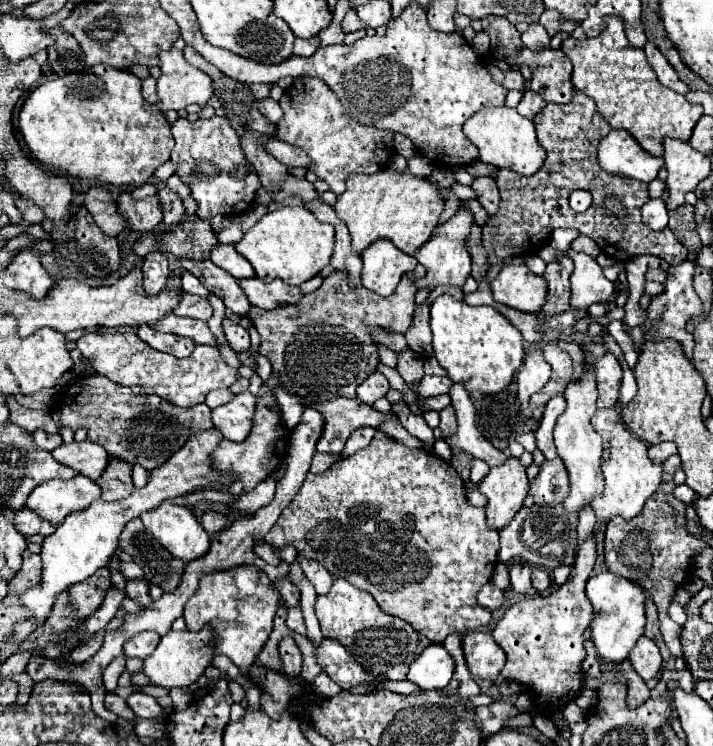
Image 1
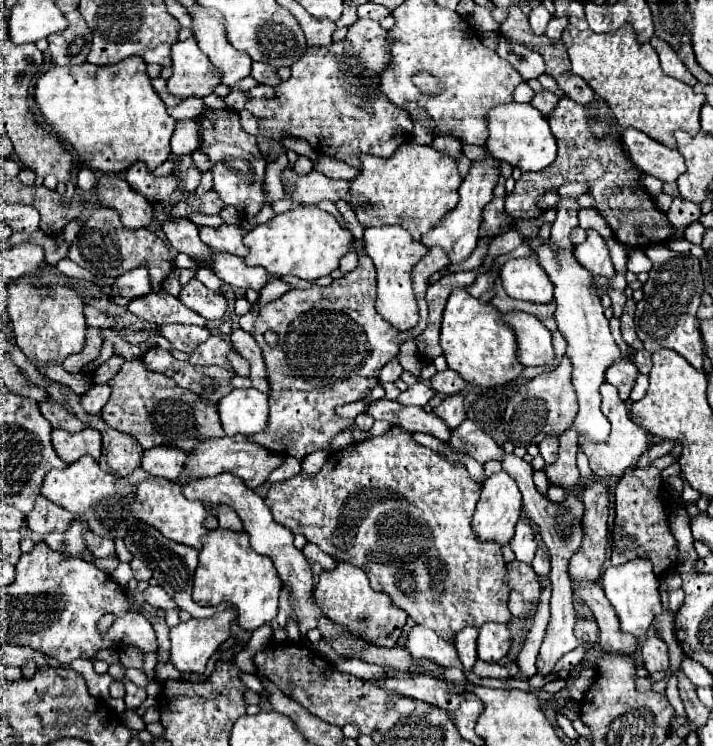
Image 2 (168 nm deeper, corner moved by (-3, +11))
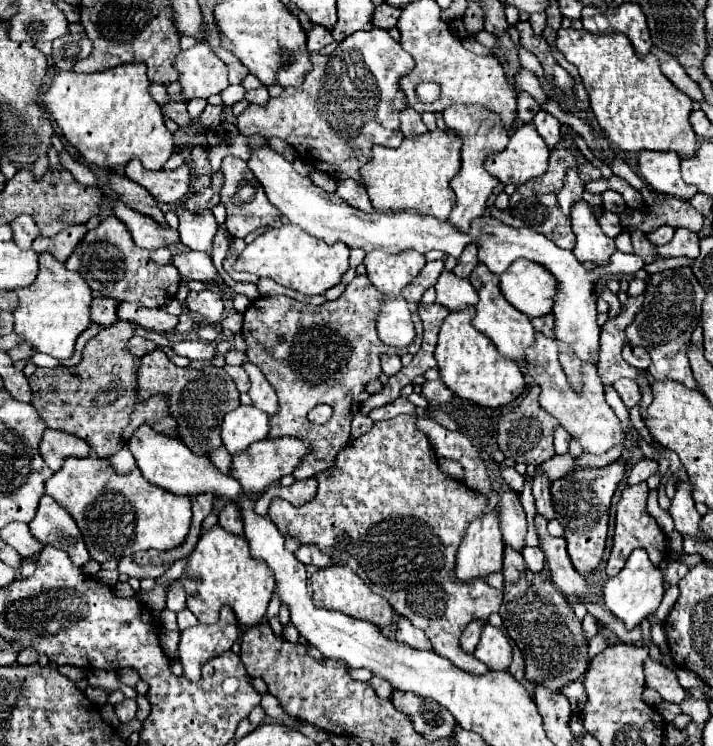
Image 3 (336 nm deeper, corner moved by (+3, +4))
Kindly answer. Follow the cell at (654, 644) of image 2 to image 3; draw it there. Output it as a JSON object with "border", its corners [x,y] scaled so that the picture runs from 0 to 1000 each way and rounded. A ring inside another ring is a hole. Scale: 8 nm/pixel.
{"border":[[[909,883],[903,891],[903,899],[906,899],[906,918],[917,921],[931,940],[957,942],[962,937],[962,926],[951,916],[948,902],[942,897]]]}

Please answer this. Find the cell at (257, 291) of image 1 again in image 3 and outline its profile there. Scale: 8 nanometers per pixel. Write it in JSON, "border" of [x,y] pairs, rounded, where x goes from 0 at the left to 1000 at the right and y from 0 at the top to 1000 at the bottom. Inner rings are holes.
{"border":[[[258,336],[241,342],[238,353],[250,361],[255,374],[278,374],[278,377],[300,377],[306,371],[303,358],[292,339],[281,336]]]}

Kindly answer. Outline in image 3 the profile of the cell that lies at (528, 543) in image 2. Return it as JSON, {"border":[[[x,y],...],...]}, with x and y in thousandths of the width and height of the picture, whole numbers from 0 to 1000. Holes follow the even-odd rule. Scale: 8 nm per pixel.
{"border":[[[704,650],[698,664],[701,664],[701,709],[707,717],[707,728],[724,739],[732,739],[735,717],[741,712],[738,688],[727,672],[727,664],[715,653]]]}

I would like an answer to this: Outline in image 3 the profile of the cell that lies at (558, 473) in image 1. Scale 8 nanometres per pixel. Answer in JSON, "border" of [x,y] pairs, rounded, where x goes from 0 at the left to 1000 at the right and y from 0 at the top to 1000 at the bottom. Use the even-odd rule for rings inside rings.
{"border":[[[785,570],[785,572],[780,572],[780,578],[777,578],[777,599],[780,599],[780,607],[794,607],[797,605],[797,594],[799,594],[799,583],[797,583],[797,578]]]}

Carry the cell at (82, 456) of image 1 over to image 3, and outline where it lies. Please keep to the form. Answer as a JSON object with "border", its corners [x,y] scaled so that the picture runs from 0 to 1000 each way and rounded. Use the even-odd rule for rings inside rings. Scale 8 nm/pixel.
{"border":[[[65,575],[56,591],[56,610],[73,631],[81,631],[93,613],[123,613],[126,599],[107,583]]]}

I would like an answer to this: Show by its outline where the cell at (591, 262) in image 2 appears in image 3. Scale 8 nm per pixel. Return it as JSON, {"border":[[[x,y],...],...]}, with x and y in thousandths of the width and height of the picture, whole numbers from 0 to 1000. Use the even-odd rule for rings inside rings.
{"border":[[[808,269],[799,280],[802,310],[808,312],[808,331],[805,342],[811,350],[853,350],[856,342],[864,336],[861,320],[850,318],[833,291],[827,275],[822,269]]]}

